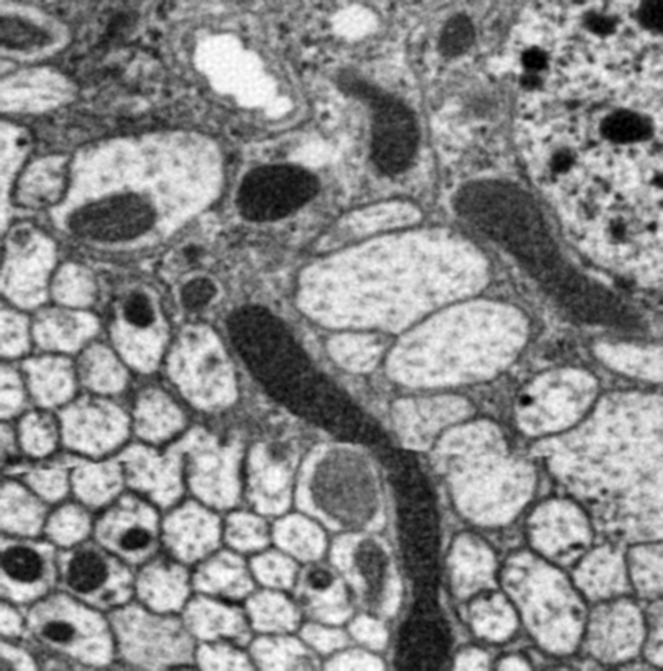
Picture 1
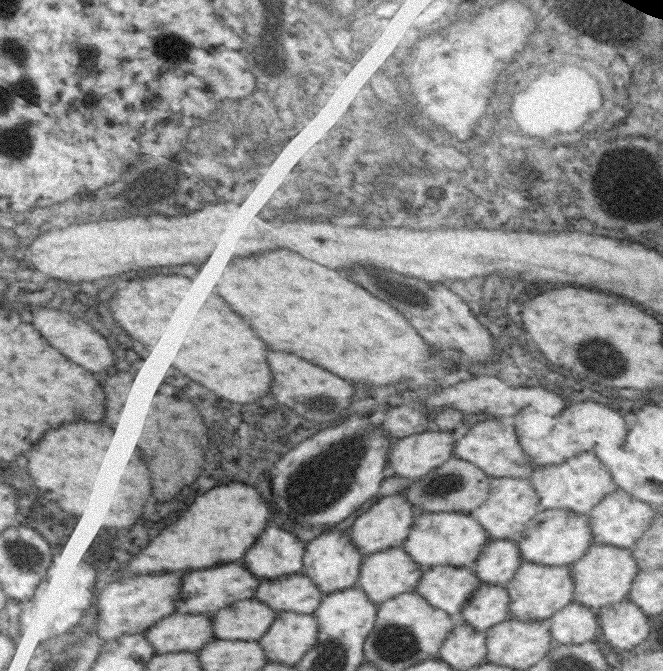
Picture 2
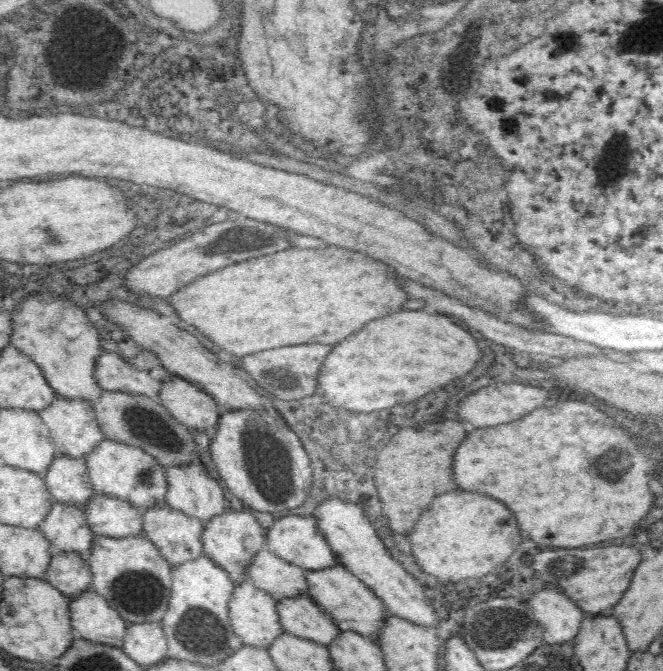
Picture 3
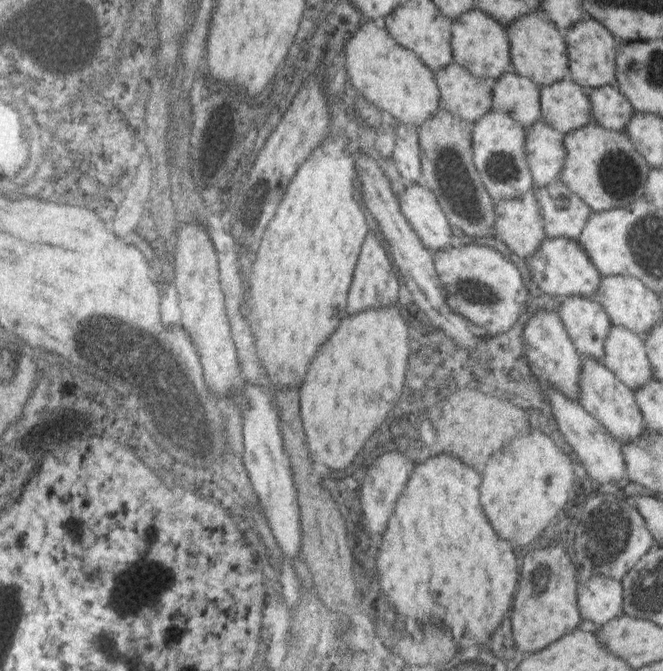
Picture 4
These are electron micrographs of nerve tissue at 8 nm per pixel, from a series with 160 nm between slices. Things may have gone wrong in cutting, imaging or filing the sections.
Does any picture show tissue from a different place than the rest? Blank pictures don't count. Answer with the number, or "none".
none

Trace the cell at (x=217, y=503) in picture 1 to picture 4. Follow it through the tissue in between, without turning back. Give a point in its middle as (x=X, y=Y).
(x=561, y=268)

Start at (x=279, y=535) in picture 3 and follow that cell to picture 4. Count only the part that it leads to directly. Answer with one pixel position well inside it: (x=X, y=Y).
(x=549, y=350)

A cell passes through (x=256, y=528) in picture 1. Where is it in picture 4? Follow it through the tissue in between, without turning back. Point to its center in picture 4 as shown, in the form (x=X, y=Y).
(x=587, y=323)

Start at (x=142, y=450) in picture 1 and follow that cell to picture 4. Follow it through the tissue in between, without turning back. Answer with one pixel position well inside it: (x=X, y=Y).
(x=565, y=215)

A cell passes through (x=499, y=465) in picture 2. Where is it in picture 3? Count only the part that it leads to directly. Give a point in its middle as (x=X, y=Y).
(x=116, y=375)

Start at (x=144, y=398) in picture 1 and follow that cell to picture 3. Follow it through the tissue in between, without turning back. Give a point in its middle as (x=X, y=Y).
(x=190, y=489)

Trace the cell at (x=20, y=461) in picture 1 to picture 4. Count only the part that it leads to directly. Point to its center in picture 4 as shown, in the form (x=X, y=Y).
(x=566, y=106)

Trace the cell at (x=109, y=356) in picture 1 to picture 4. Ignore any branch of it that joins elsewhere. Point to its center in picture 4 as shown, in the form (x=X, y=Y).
(x=447, y=166)

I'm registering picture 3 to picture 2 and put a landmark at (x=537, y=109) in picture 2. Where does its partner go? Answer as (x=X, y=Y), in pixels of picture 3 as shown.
(x=210, y=23)

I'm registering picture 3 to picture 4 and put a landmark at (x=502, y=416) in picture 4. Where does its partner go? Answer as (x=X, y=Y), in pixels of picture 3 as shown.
(x=392, y=515)

